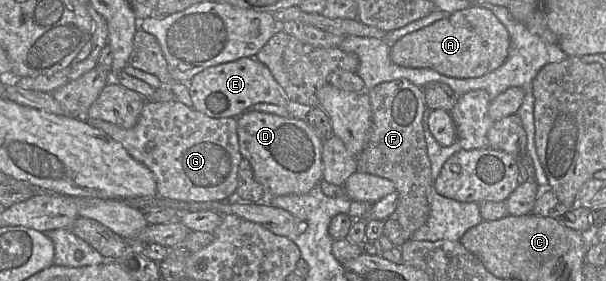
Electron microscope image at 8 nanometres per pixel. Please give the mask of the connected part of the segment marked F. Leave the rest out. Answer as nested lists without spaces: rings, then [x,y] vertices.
[[[396,79],[393,81],[383,82],[376,85],[374,88],[367,92],[370,106],[371,106],[371,126],[366,138],[365,145],[362,151],[356,156],[357,159],[357,166],[358,171],[375,175],[384,179],[387,179],[393,182],[396,192],[398,194],[397,198],[397,206],[393,213],[393,218],[398,222],[402,230],[403,240],[407,241],[411,239],[413,233],[418,230],[421,226],[425,224],[429,216],[429,204],[427,200],[428,191],[433,186],[433,181],[431,178],[431,168],[430,168],[430,161],[427,155],[426,143],[424,139],[424,132],[423,132],[423,113],[426,110],[426,105],[424,102],[424,94],[422,88],[418,87],[417,85],[411,83],[407,79]]]

